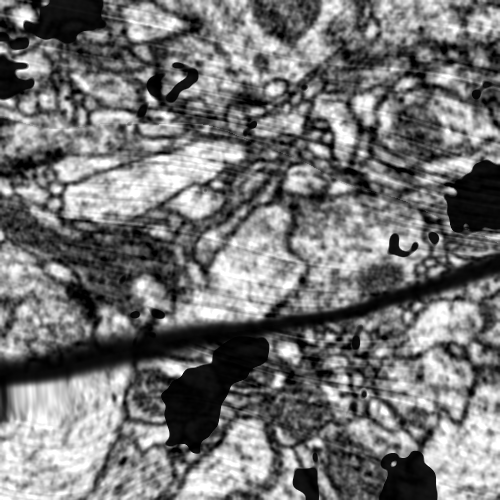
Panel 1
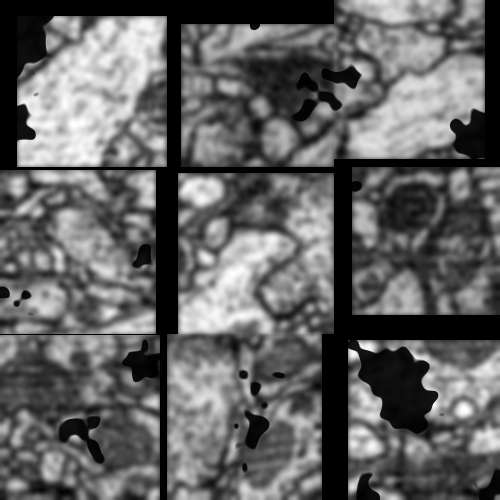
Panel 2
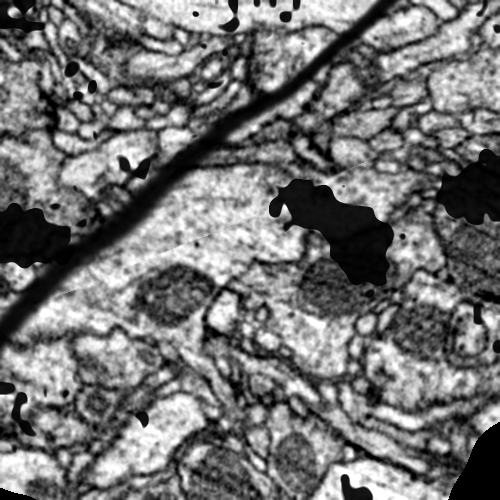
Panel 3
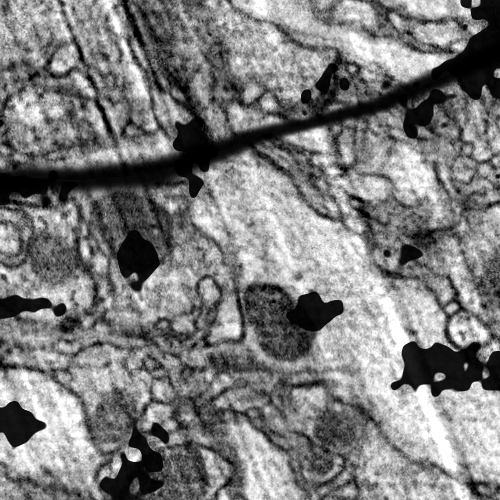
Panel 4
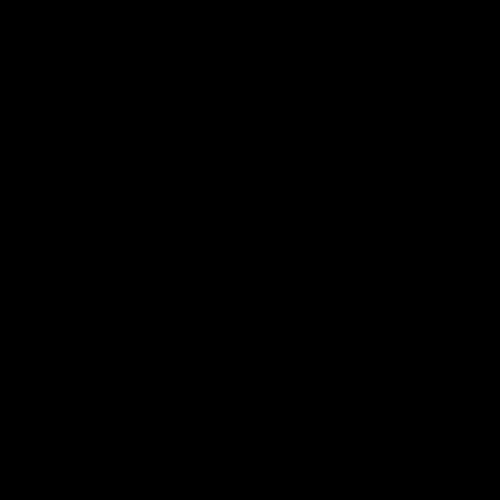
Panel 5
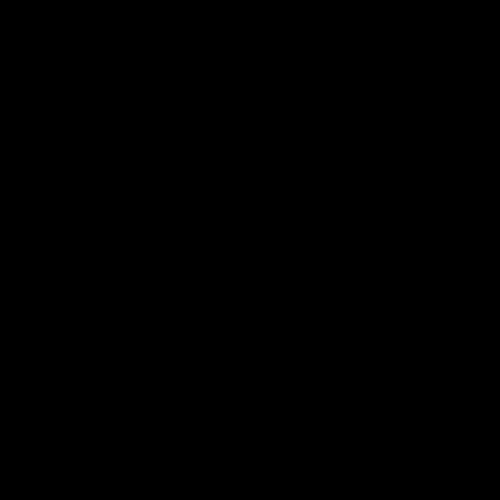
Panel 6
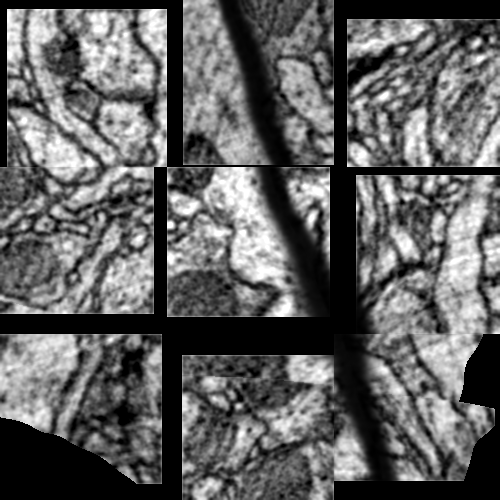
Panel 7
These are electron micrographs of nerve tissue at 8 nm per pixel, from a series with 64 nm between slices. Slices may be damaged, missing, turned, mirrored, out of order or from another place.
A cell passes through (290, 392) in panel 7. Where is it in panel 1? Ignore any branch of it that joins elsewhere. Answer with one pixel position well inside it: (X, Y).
(361, 255)

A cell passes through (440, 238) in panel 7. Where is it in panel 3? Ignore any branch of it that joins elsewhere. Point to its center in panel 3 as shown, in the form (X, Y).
(146, 67)

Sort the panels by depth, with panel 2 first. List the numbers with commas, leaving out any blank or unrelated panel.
2, 1, 4, 3, 7

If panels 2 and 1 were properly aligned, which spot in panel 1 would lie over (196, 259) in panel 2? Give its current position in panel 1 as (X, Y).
(192, 280)

